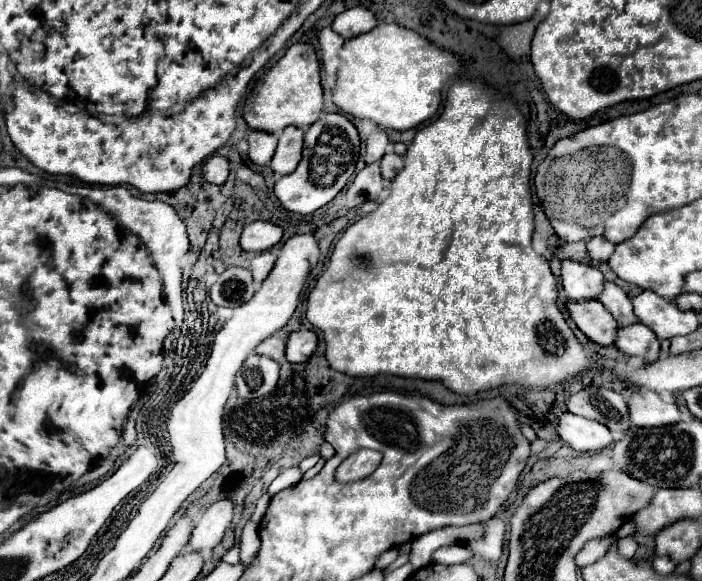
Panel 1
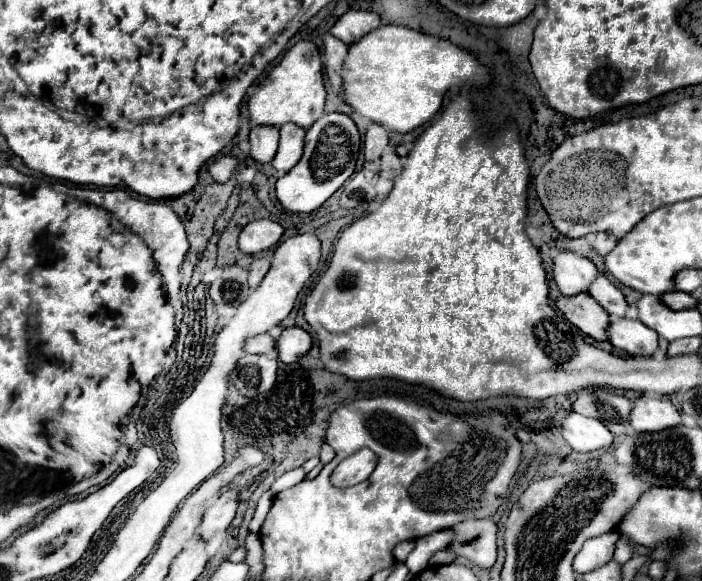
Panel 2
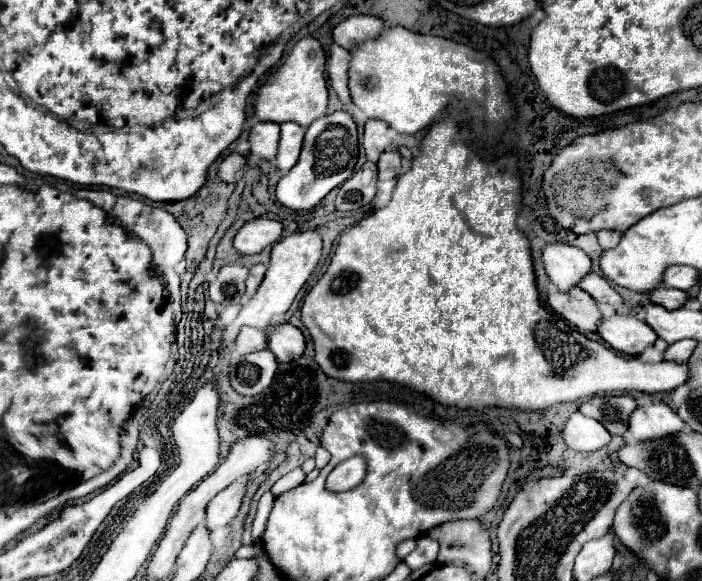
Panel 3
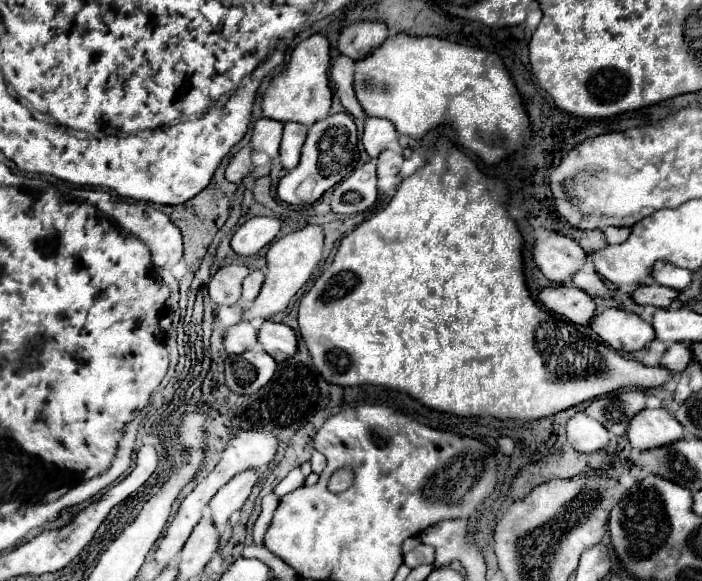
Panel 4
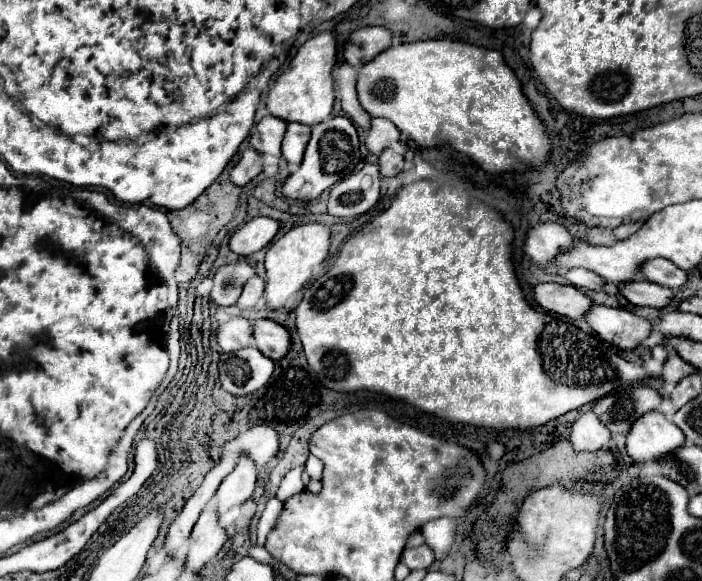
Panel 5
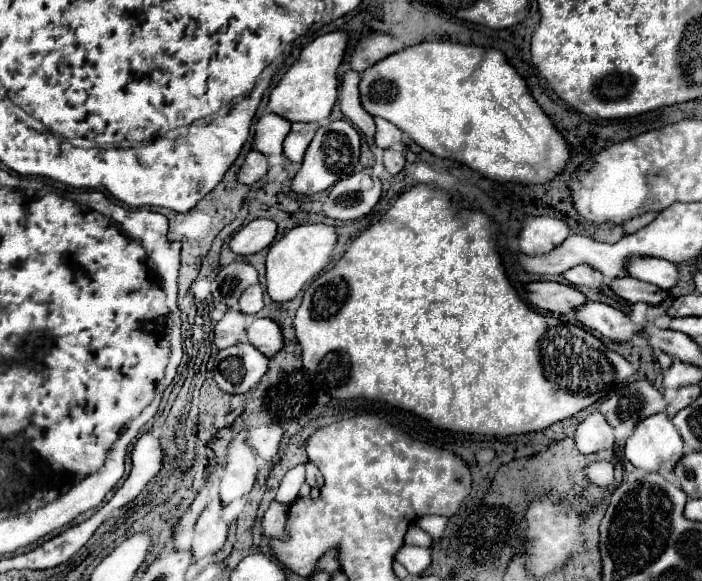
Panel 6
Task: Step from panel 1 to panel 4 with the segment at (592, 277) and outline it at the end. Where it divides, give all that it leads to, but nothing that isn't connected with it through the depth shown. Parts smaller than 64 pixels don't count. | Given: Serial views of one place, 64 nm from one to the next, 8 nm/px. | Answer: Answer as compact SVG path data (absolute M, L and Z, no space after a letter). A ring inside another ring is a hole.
M548 232L546 238L534 244L534 260L542 274L554 284L566 284L576 270L586 266L586 252L574 242L556 232Z

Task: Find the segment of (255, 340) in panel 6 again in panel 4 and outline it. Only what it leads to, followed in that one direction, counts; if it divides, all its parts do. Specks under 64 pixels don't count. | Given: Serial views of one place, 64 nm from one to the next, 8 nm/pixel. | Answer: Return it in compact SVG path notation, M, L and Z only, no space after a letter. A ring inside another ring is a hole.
M264 322L260 326L258 340L262 348L280 364L288 358L292 358L298 350L298 336L296 332L286 326L286 324L274 324L274 322Z

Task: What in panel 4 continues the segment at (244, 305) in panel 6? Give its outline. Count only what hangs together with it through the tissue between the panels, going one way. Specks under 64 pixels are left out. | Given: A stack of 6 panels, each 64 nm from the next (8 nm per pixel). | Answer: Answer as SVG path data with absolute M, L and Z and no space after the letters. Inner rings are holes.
M252 270L252 272L248 274L248 278L244 280L244 292L242 292L244 304L250 304L250 302L258 296L258 292L260 292L260 288L262 288L262 282L264 282L262 270Z

